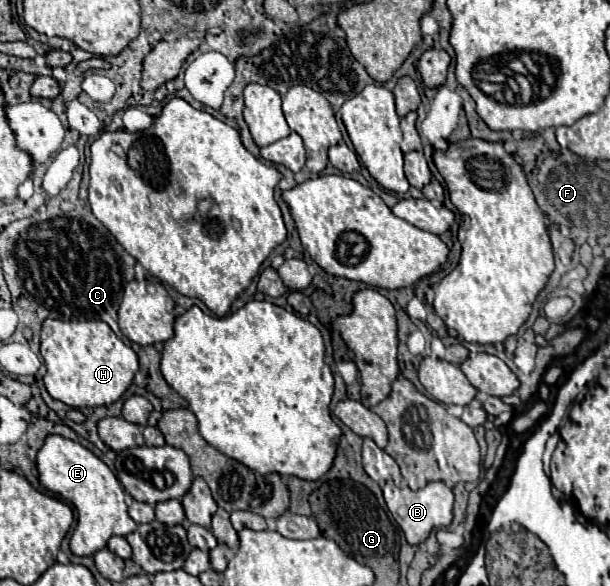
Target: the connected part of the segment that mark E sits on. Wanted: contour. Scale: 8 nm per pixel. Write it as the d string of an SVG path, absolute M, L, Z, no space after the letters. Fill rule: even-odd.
M49 434L37 454L37 468L41 484L61 500L71 502L77 510L77 526L69 542L73 554L93 556L97 550L107 546L107 540L111 536L127 536L137 528L127 512L125 490L121 482L105 462L101 462L79 442L73 442L59 434Z

